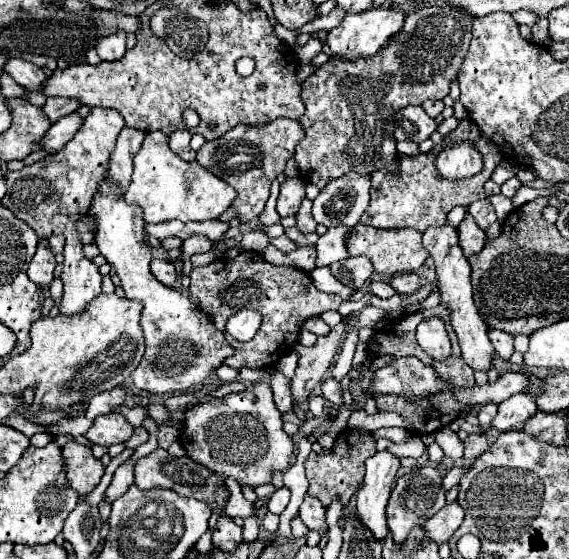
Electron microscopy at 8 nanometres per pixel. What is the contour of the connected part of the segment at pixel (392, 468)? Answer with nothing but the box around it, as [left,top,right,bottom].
[357,450,401,540]

